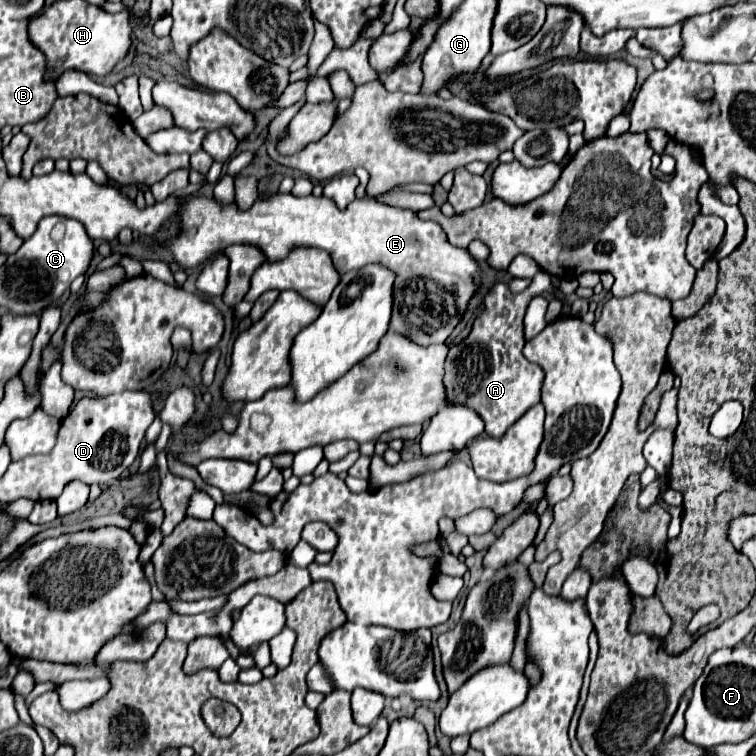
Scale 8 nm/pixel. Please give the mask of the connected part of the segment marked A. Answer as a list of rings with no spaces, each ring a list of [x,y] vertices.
[[[538,272],[526,292],[514,294],[506,284],[494,284],[484,298],[484,312],[476,318],[470,336],[458,346],[450,348],[446,360],[448,400],[472,406],[486,422],[490,436],[502,436],[520,416],[540,402],[540,388],[544,384],[544,370],[524,358],[524,312],[528,302],[542,294],[552,292],[548,272]]]

